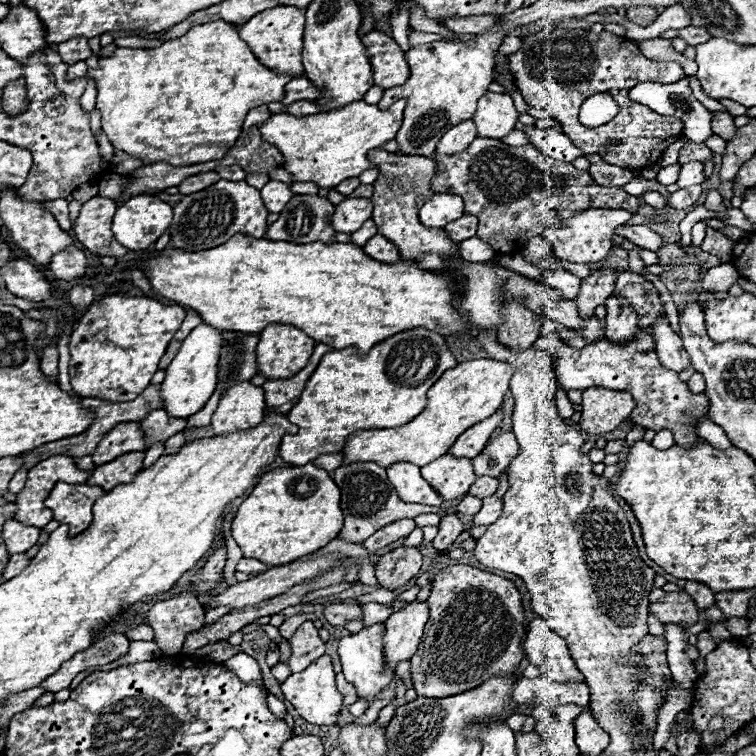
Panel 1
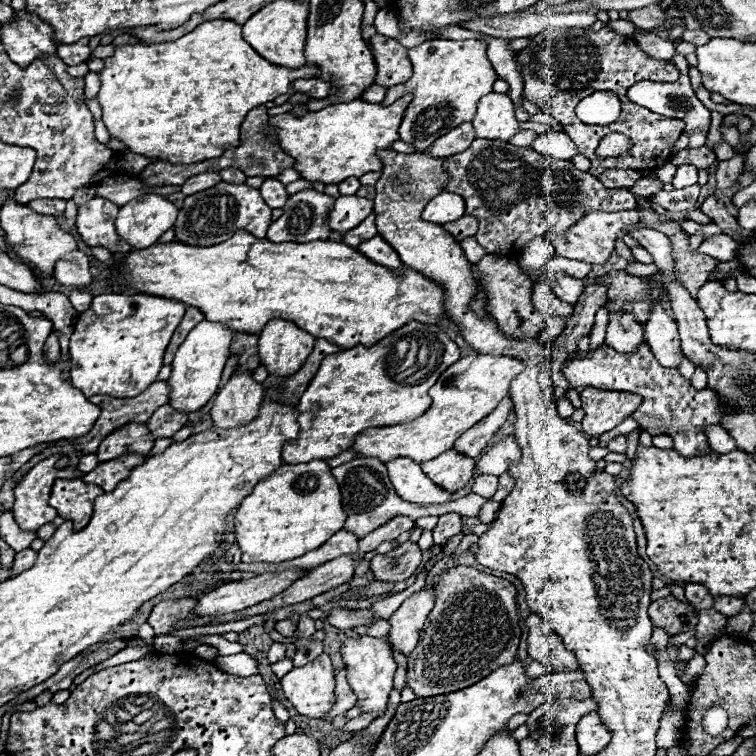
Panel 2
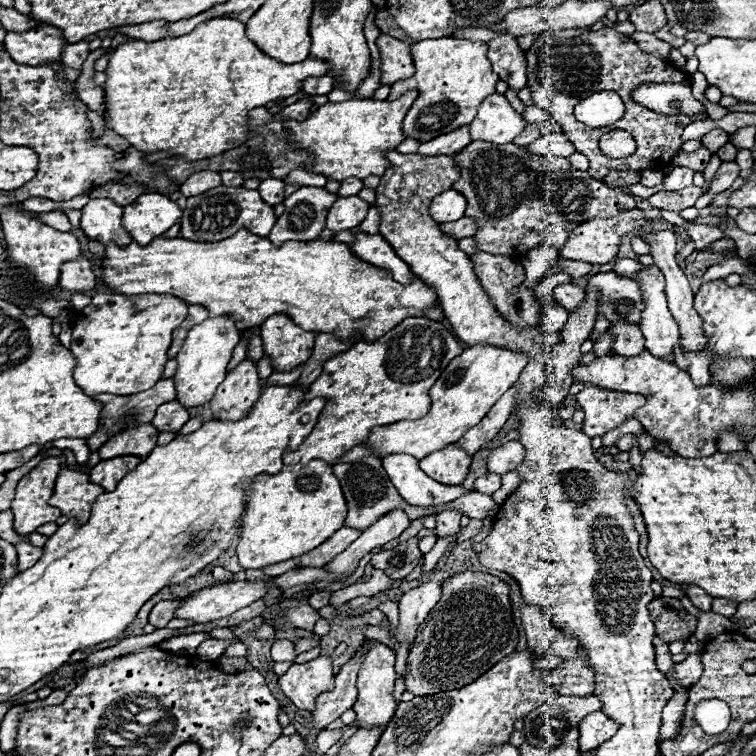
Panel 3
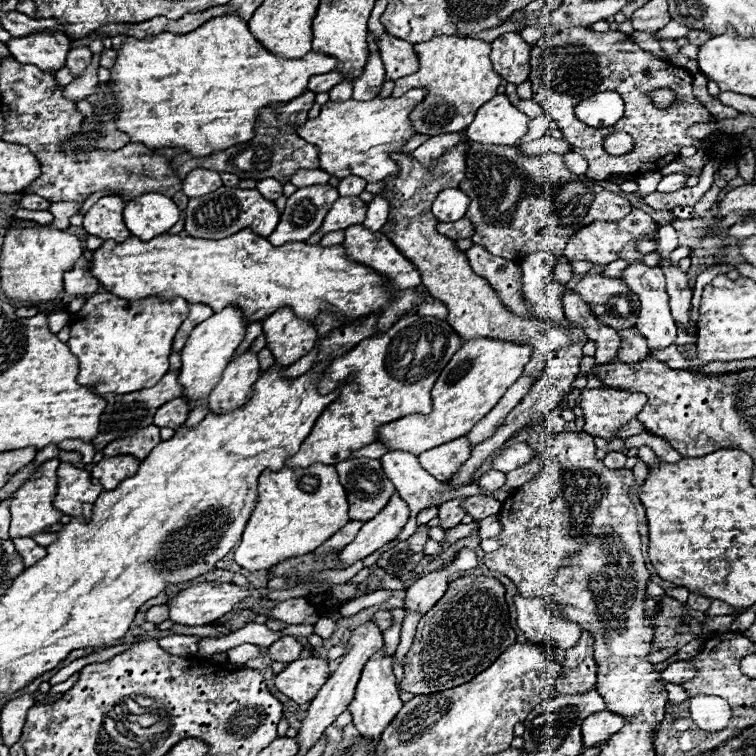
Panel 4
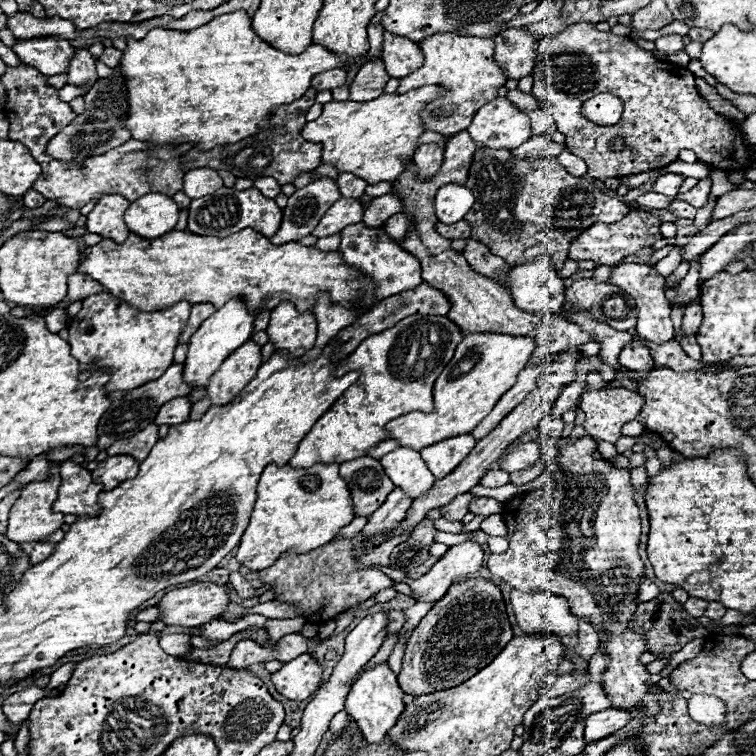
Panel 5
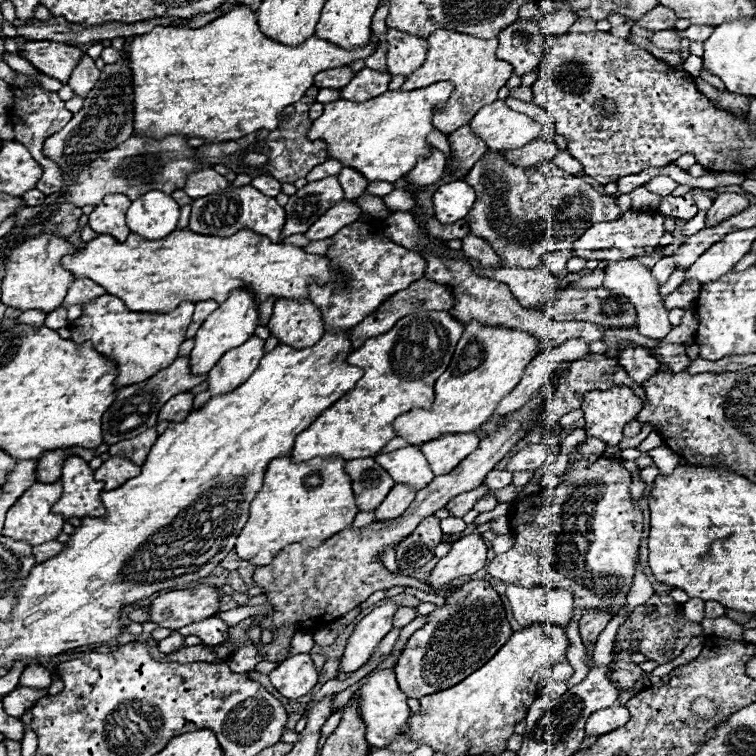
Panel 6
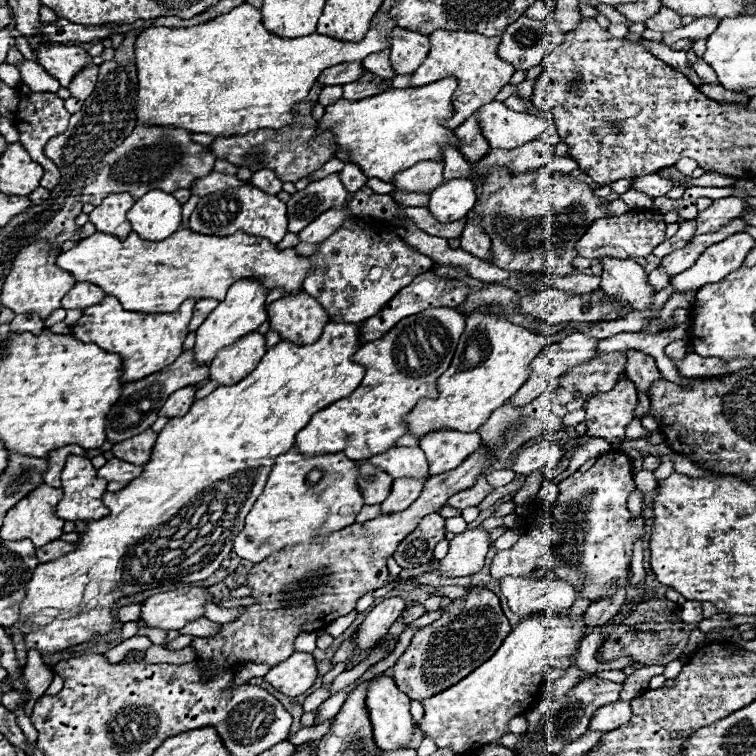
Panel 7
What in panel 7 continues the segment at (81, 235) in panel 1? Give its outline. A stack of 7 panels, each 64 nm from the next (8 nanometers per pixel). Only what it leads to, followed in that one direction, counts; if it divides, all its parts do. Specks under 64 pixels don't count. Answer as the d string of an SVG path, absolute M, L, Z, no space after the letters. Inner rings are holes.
M110 194L102 200L100 206L96 206L90 212L90 222L96 226L98 232L112 234L112 236L124 240L132 232L130 222L126 218L132 204L134 204L134 200L130 194Z

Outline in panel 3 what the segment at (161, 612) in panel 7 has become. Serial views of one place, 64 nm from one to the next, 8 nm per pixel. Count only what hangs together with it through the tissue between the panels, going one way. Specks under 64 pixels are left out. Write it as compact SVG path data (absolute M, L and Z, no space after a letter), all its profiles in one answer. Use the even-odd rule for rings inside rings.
M260 580L216 584L186 596L182 600L182 606L176 610L176 618L204 624L210 620L230 616L236 610L246 608L256 600L262 600L268 592L270 584Z

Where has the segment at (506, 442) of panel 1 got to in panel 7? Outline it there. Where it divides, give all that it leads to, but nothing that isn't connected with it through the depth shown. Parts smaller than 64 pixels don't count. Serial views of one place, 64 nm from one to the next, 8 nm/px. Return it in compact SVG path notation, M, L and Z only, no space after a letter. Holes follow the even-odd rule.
M542 442L542 444L536 444L536 446L530 446L530 448L524 448L516 462L512 464L512 470L518 472L518 474L532 474L544 466L558 466L560 462L560 446L556 442Z

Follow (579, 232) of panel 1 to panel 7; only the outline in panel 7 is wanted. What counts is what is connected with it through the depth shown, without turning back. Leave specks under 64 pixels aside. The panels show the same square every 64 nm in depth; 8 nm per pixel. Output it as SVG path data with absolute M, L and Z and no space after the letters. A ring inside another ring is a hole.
M630 210L622 216L612 216L612 218L604 218L604 220L596 220L588 232L576 242L576 250L580 256L584 258L634 258L634 256L648 256L652 254L652 250L664 242L664 230L666 230L666 222L662 214L654 214L654 212L636 212Z

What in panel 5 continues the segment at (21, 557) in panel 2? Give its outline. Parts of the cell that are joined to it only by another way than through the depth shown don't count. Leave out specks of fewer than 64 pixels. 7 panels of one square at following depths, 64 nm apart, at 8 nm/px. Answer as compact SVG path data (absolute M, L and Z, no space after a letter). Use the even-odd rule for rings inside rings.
M36 542L36 544L20 544L20 548L28 554L30 564L34 566L34 564L38 564L38 562L42 562L42 560L46 560L50 556L54 544L40 544L40 542Z

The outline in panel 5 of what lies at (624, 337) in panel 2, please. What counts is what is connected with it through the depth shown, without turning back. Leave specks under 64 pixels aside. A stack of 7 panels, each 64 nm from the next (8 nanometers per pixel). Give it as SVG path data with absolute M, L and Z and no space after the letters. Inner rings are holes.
M634 340L632 344L626 344L620 352L620 364L634 372L650 372L654 368L654 360L650 358L648 346L640 340Z

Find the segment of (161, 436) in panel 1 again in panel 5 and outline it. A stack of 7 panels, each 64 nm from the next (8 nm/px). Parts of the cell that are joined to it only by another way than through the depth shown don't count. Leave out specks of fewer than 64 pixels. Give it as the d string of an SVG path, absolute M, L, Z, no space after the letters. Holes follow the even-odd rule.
M186 396L182 398L174 398L170 400L168 404L164 404L158 414L156 414L156 424L162 426L162 424L168 424L168 426L174 426L174 424L182 424L188 420L188 414L190 414L190 400Z

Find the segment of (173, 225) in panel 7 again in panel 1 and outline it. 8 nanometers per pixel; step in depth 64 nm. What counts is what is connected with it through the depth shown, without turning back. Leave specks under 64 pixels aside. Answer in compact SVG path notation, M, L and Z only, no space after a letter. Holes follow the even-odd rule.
M132 196L114 214L112 232L128 250L150 248L172 222L172 206L158 196Z

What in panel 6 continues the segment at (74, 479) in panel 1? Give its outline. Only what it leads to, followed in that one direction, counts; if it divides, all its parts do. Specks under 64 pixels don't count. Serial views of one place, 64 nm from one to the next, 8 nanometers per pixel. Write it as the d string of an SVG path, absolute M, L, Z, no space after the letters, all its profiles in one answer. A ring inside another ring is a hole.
M60 480L56 484L40 484L40 482L32 484L32 488L28 488L28 492L24 492L24 496L20 496L20 500L8 510L2 534L12 538L12 540L24 540L32 546L48 542L48 540L56 540L56 536L62 532L64 516L52 514L50 508L60 496L62 496Z

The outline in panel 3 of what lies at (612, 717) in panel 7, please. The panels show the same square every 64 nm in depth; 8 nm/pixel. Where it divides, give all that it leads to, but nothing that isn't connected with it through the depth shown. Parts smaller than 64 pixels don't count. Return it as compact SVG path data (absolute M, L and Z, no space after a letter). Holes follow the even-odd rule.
M598 710L588 714L580 722L578 730L580 730L580 736L578 736L580 752L592 752L592 750L598 750L600 744L610 740L610 736L616 732L616 722Z

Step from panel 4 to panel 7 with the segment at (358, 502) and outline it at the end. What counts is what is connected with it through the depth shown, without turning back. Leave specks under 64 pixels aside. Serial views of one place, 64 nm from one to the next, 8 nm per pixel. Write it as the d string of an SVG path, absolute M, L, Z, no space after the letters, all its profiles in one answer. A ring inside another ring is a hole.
M356 460L354 464L358 468L356 484L364 496L364 504L374 506L374 504L380 504L384 498L388 498L394 478L388 476L386 472L380 472L380 468L372 468L372 464L368 464L368 460Z

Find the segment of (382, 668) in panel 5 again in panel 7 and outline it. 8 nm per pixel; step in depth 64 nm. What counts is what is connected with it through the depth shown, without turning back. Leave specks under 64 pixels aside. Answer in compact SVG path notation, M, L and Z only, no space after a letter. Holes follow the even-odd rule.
M382 674L382 676L376 676L370 680L368 692L366 692L366 710L368 710L370 722L372 722L374 744L380 750L398 750L412 740L414 720L410 716L410 698L398 690L392 676Z

